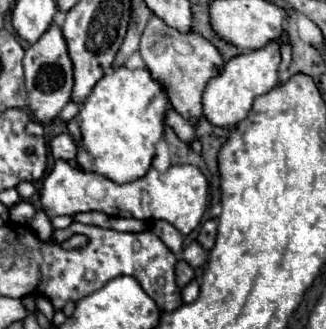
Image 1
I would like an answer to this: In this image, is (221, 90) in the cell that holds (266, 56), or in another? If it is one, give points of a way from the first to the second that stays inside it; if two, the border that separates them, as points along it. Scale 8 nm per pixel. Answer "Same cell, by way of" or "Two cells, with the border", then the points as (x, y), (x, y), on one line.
Same cell, by way of (234, 63)

